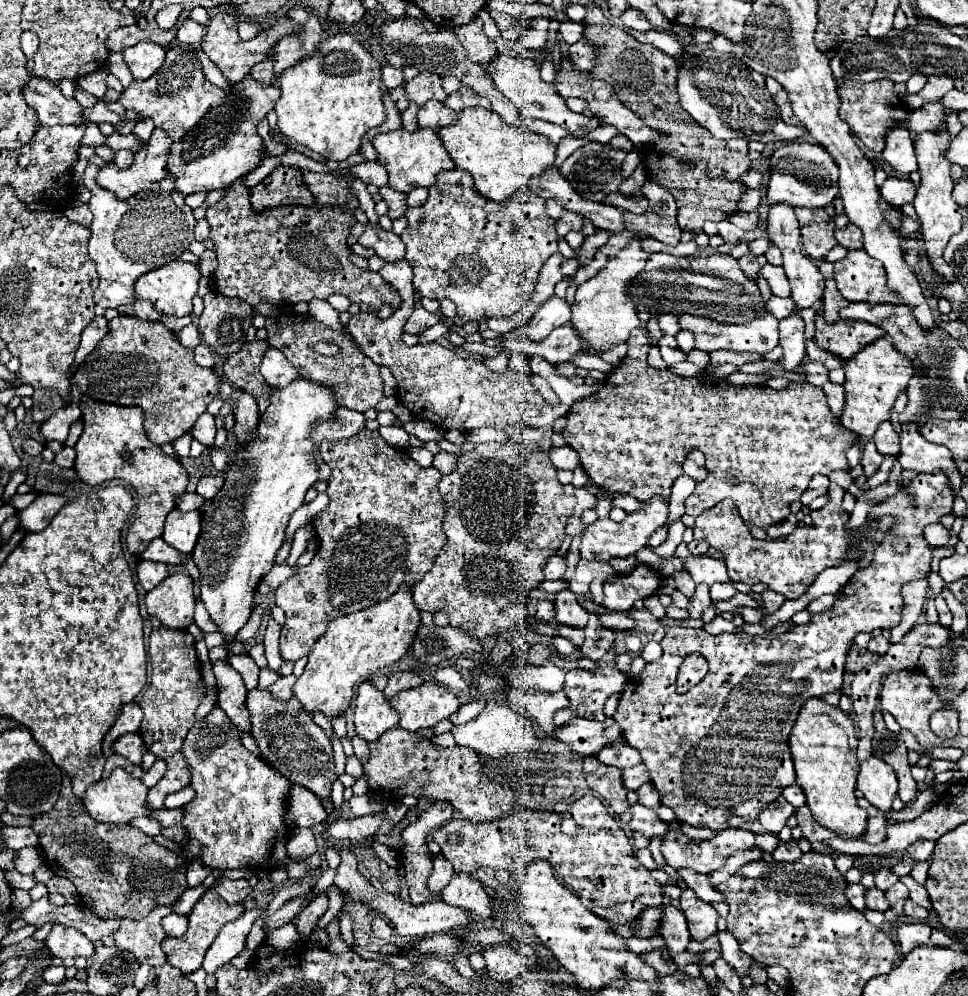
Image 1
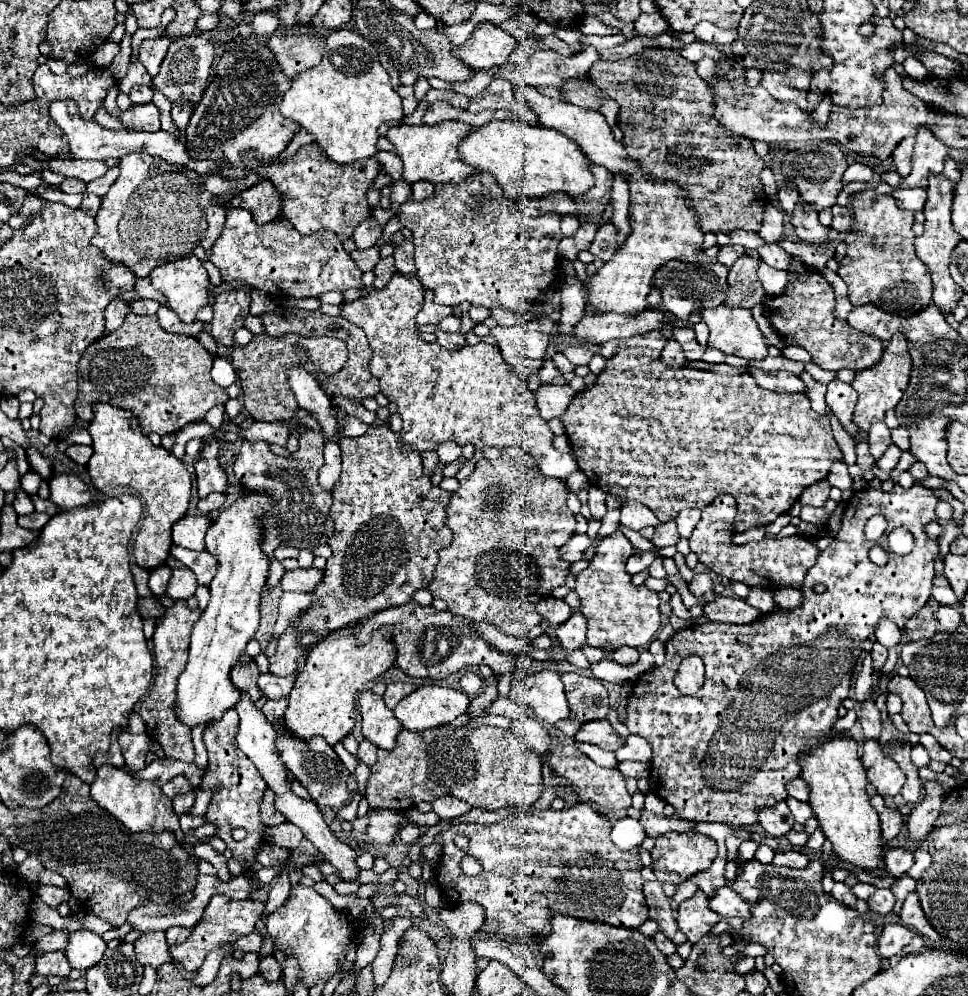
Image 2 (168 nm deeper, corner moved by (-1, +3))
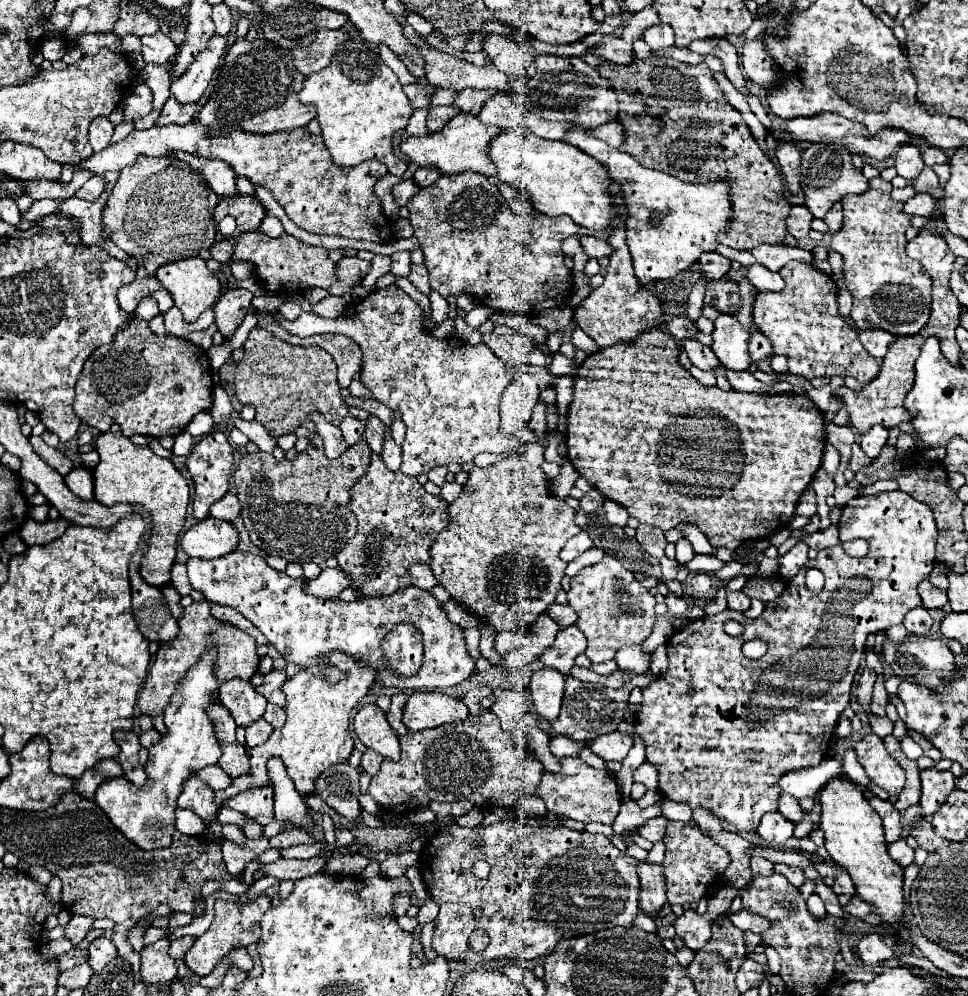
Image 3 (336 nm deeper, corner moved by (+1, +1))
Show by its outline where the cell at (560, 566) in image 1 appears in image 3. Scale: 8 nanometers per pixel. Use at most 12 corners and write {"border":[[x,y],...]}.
{"border":[[581,530],[565,544],[561,558],[575,560],[593,548],[591,538]]}

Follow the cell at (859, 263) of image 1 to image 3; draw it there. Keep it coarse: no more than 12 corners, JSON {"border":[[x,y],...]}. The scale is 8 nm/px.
{"border":[[881,190],[845,196],[841,284],[857,328],[913,336],[931,278],[905,254],[911,216]]}

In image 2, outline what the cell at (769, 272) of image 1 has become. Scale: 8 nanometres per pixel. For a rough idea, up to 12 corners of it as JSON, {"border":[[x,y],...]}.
{"border":[[761,264],[761,286],[771,296],[779,296],[789,282],[785,270]]}

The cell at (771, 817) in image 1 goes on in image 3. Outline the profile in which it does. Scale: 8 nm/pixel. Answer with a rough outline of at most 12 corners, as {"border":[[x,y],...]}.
{"border":[[779,812],[765,814],[757,834],[783,844],[793,836],[793,822]]}

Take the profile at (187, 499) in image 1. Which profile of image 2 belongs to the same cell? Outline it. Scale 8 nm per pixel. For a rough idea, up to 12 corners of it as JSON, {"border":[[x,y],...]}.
{"border":[[225,494],[199,498],[197,508],[203,514],[219,510],[225,502]]}

